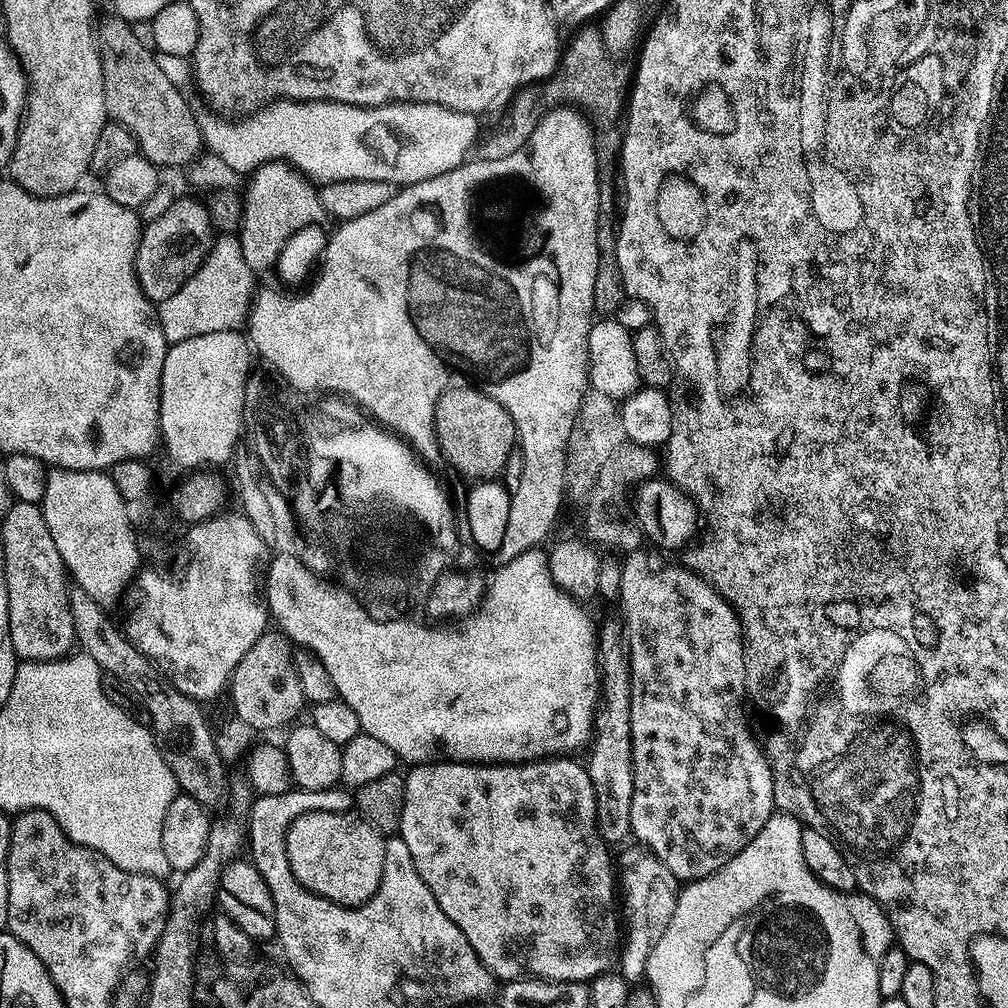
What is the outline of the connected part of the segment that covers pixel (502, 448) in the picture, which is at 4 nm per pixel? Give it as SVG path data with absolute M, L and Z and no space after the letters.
M470 384L449 385L435 406L436 441L441 457L470 482L491 481L500 476L518 437L509 411L487 393Z

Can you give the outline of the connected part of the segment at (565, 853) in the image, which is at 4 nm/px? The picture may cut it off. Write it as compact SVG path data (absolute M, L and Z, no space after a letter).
M543 758L518 764L477 764L475 762L429 762L409 767L403 777L405 804L402 806L398 834L414 858L422 882L434 894L438 906L466 934L466 942L474 946L474 954L492 971L497 981L523 980L579 980L591 982L596 976L617 967L622 949L622 916L618 911L618 880L612 877L612 856L609 845L604 843L596 824L595 792L590 774L583 763L576 760Z

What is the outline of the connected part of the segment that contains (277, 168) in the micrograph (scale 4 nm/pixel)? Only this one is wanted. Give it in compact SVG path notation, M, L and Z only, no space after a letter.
M291 163L263 164L251 173L248 181L248 189L242 192L244 217L238 235L246 266L250 266L253 273L260 274L267 268L268 271L275 269L276 259L292 235L311 224L320 224L326 213L317 185Z

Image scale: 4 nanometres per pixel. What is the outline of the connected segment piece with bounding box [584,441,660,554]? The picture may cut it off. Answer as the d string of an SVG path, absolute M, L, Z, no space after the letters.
M623 441L615 448L613 454L606 458L606 463L599 470L599 479L591 488L590 494L585 497L586 514L584 516L585 539L594 546L601 549L610 548L620 553L627 554L637 551L644 542L644 535L639 525L633 519L614 518L616 504L624 498L624 488L628 484L631 486L644 483L646 480L653 479L660 468L659 455L651 448L644 448L637 444Z

